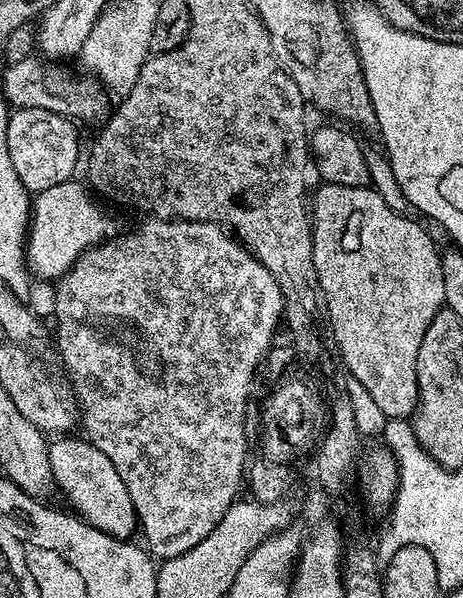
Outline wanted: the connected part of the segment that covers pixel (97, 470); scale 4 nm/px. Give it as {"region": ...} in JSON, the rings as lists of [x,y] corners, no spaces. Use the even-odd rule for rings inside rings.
{"region":[[[58,436],[50,442],[48,462],[52,464],[54,486],[66,493],[66,498],[75,506],[81,519],[112,537],[129,539],[130,533],[139,529],[138,514],[134,511],[132,496],[128,496],[128,488],[124,480],[120,480],[120,472],[85,437]]]}

